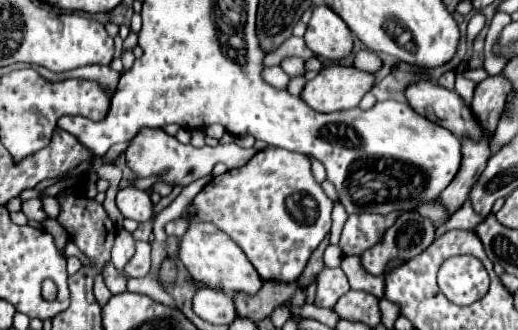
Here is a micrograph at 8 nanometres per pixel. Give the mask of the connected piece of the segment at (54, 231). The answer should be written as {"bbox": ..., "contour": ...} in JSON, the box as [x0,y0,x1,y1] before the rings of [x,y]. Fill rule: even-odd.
{"bbox":[43,219,69,249],"contour":[[[47,219],[47,221],[43,221],[43,227],[45,227],[45,231],[49,231],[51,235],[53,235],[53,239],[55,239],[55,243],[57,243],[57,249],[65,249],[65,245],[67,245],[67,241],[69,241],[69,235],[67,235],[67,231],[55,221],[55,219]]]}

